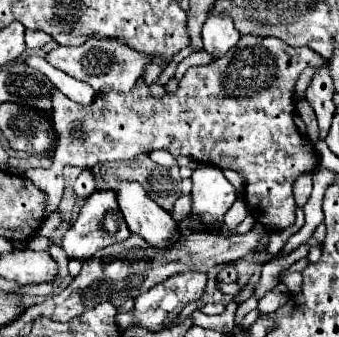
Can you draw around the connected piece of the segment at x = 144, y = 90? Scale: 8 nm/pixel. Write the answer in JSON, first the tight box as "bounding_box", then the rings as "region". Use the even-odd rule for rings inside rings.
{"bounding_box":[25,35,323,231],"region":[[[243,35],[239,45],[231,49],[221,59],[205,67],[191,67],[177,85],[175,93],[165,93],[163,97],[153,97],[149,85],[141,77],[129,93],[97,93],[91,105],[81,107],[71,101],[67,95],[55,89],[53,101],[53,127],[59,135],[59,145],[53,155],[51,169],[30,169],[25,177],[45,192],[45,217],[57,209],[64,191],[64,178],[61,169],[69,165],[95,167],[97,163],[133,159],[155,149],[165,149],[175,157],[189,157],[193,161],[215,165],[219,169],[233,169],[245,177],[245,203],[249,213],[267,229],[283,231],[295,223],[295,201],[293,201],[293,183],[301,173],[311,173],[317,167],[317,157],[309,139],[301,139],[297,125],[293,121],[295,111],[295,83],[299,75],[311,67],[319,71],[323,67],[323,57],[307,47],[291,47],[275,37],[257,37]],[[75,125],[83,125],[83,135]]]}

